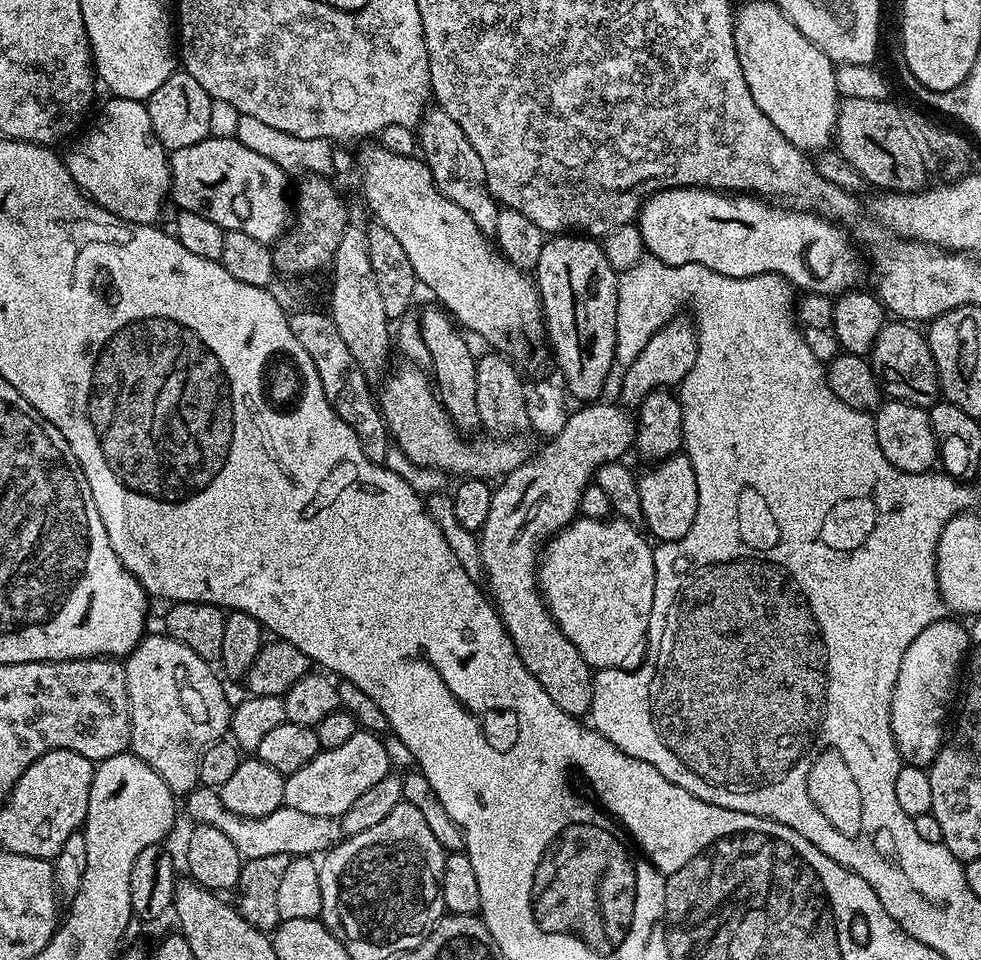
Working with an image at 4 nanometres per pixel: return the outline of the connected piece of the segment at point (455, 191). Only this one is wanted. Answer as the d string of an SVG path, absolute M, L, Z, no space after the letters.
M432 106L425 111L420 119L418 129L418 148L422 153L422 159L427 164L430 174L434 178L434 186L454 206L459 206L474 218L474 226L486 234L495 233L495 226L498 225L501 205L490 194L490 186L486 182L486 166L482 166L482 158L478 158L478 150L470 146L470 138L462 134L462 126L450 118L438 106Z

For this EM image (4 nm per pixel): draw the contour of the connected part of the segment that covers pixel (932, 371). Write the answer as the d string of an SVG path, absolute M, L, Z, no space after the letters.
M912 322L885 323L872 347L870 363L885 397L927 410L941 399L942 393L927 335L916 328Z

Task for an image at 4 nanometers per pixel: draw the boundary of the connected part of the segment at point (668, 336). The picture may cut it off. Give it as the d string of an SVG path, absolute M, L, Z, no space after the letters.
M673 318L670 323L655 332L650 342L642 346L642 354L638 354L638 358L634 358L634 362L623 369L619 399L625 405L639 406L654 391L675 389L694 366L694 358L698 358L696 325L691 319L680 319Z

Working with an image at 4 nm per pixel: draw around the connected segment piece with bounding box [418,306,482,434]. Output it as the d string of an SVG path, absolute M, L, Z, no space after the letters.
M435 307L426 309L421 316L418 316L418 323L422 342L428 351L427 363L432 364L430 376L434 381L436 395L439 396L440 404L446 410L448 417L456 423L461 433L479 433L482 425L478 414L477 353L472 353L472 348L468 345L469 337L461 331L451 315L445 312L443 307Z

